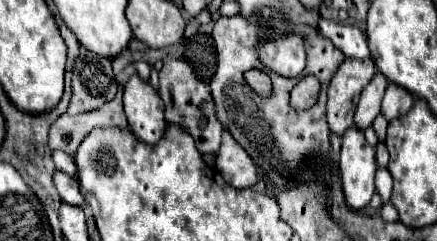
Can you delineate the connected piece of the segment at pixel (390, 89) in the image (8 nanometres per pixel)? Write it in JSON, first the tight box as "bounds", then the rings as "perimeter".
{"bounds":[381,84,413,120],"perimeter":[[[397,84],[387,86],[387,92],[385,92],[383,102],[381,102],[381,114],[387,120],[393,120],[393,118],[399,118],[399,116],[407,114],[407,110],[411,106],[413,106],[411,92],[407,92],[405,88],[401,88]]]}

